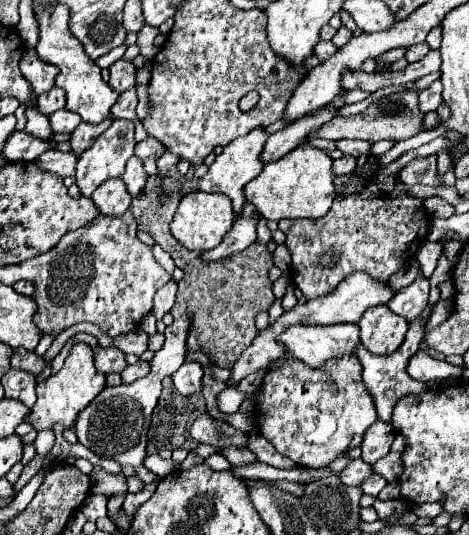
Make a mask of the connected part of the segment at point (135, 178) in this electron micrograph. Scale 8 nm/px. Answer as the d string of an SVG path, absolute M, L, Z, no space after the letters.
M131 157L131 161L127 161L123 181L125 181L131 197L139 197L143 193L143 187L147 185L147 173L145 173L143 163L137 157Z

